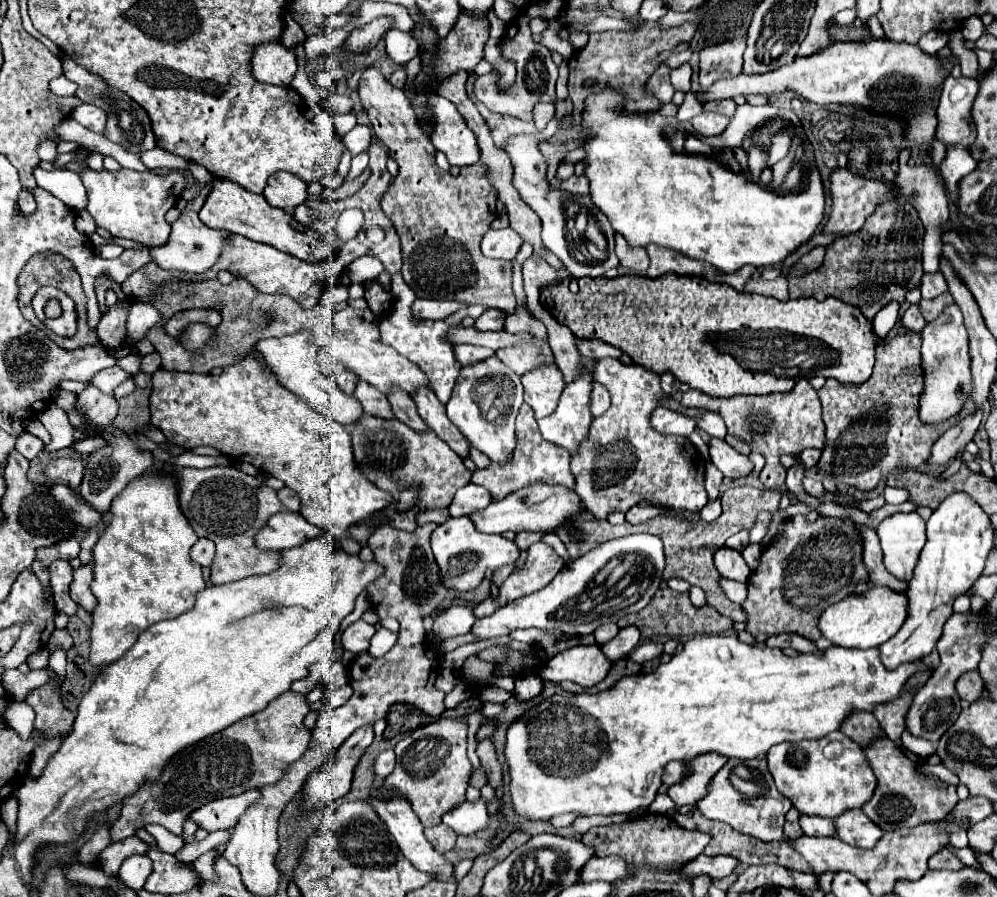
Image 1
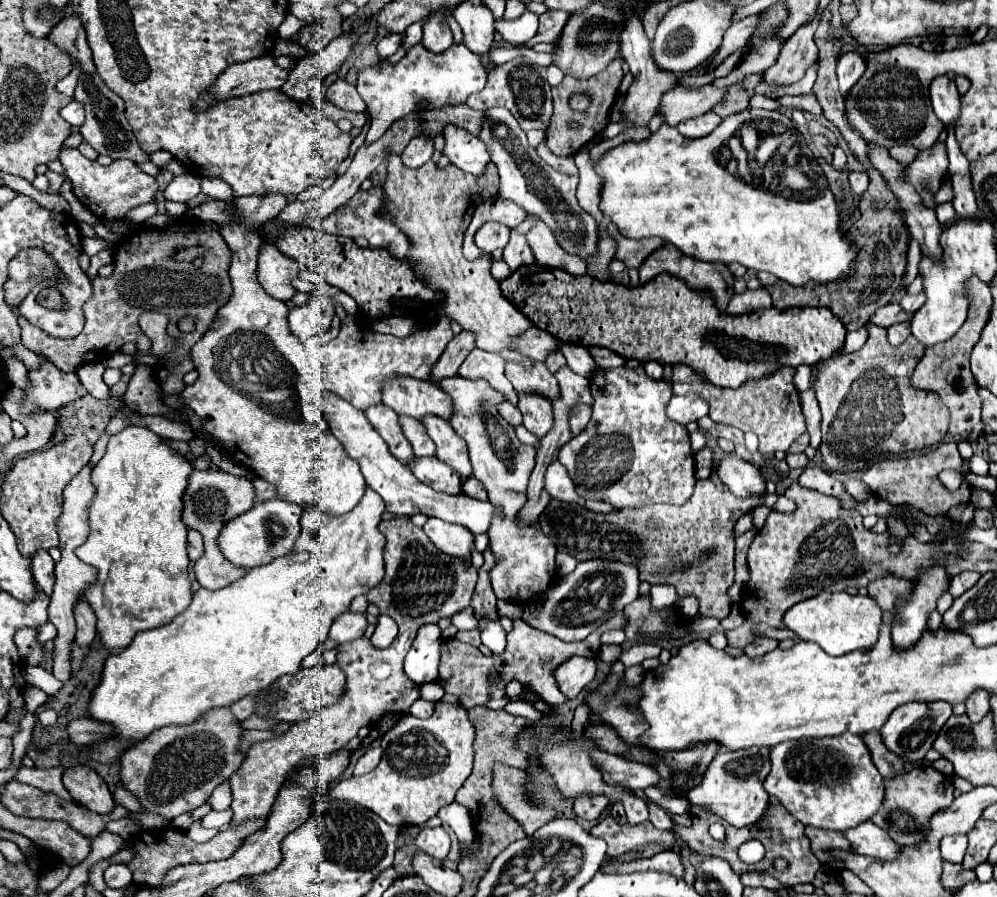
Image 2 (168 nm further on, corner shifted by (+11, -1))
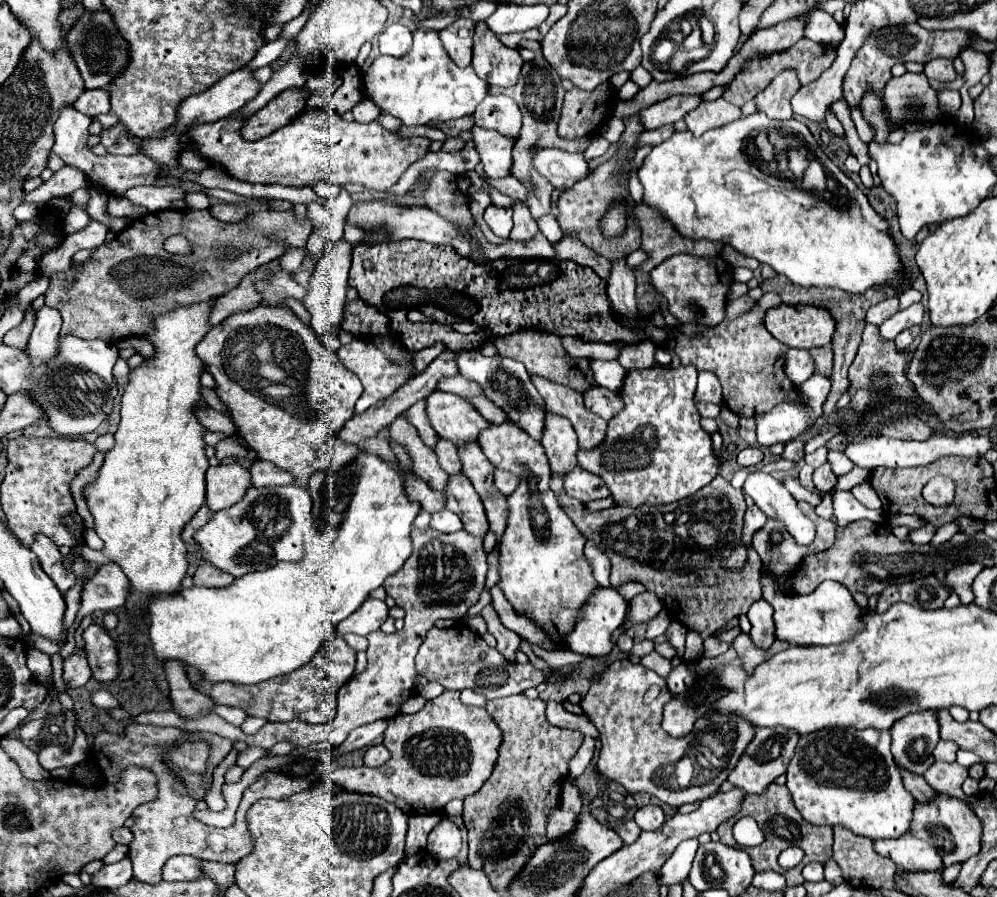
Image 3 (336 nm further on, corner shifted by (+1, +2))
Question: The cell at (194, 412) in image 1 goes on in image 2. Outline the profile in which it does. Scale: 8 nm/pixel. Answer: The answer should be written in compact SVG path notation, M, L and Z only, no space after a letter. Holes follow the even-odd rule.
M255 195L255 197L235 197L233 203L235 207L235 219L231 223L225 223L225 225L219 225L219 233L223 235L223 239L227 241L229 249L233 251L233 261L231 261L231 269L229 269L229 277L231 277L231 283L233 283L233 295L229 299L227 305L223 305L219 311L217 311L217 317L215 321L211 323L209 331L191 347L191 359L193 359L193 365L199 373L197 381L189 387L185 387L185 391L181 393L181 397L165 397L165 403L177 411L183 411L183 403L189 405L201 419L203 419L203 427L207 433L211 433L219 443L221 447L225 449L225 453L229 457L233 457L237 463L241 463L243 467L251 469L257 477L263 477L265 481L273 483L277 487L277 497L283 499L283 501L291 501L291 503L297 503L301 507L309 507L309 505L321 505L323 511L327 511L329 515L343 515L347 511L351 511L359 499L363 497L363 489L365 489L365 479L359 471L359 465L345 453L343 445L339 443L339 439L335 439L335 435L331 433L331 429L327 427L327 419L323 419L323 413L321 409L317 407L317 397L319 393L323 393L323 383L321 383L321 375L317 371L317 363L309 357L309 353L305 351L303 343L299 341L299 337L291 335L289 331L289 325L287 325L287 313L289 313L289 307L283 303L283 301L277 301L269 295L265 295L265 291L259 287L257 283L257 277L255 277L255 269L257 269L257 253L259 253L259 247L261 247L261 225L265 225L267 221L275 219L281 209L287 205L287 197L283 195Z

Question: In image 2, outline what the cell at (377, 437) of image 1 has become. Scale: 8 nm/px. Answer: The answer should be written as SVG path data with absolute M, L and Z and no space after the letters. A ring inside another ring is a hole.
M413 457L409 469L419 481L427 483L435 491L443 491L449 495L461 493L461 477L437 457Z

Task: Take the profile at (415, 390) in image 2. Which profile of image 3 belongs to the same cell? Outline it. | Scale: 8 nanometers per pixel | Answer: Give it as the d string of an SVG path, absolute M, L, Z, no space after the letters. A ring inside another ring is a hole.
M437 390L437 398L425 400L427 416L433 430L453 444L477 440L477 434L491 426L469 400L457 394Z

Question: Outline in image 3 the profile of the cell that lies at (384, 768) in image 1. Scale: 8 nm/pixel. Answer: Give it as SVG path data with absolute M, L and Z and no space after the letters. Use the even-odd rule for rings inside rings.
M375 744L371 746L367 752L365 752L365 766L369 768L377 768L377 766L383 766L387 760L389 760L389 750L383 746L383 744Z

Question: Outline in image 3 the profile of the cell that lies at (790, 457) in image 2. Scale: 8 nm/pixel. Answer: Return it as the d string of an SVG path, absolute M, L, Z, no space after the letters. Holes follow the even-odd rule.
M791 440L785 444L785 452L781 454L785 460L793 460L793 462L799 462L805 454L805 444L801 440Z

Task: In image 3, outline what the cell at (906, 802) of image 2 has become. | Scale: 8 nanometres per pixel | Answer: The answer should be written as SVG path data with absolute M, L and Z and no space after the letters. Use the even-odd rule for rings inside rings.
M937 792L935 798L929 802L923 802L923 804L915 802L909 832L913 836L929 842L939 852L945 866L951 866L953 862L965 862L969 856L979 852L979 844L981 844L979 818L967 808L967 804L963 800L947 796L943 792Z

